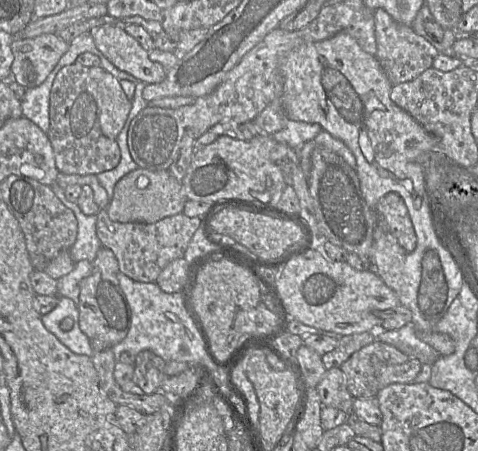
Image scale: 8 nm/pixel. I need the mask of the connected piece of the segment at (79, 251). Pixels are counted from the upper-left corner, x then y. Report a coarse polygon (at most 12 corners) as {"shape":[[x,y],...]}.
{"shape":[[55,181],[53,193],[76,217],[78,234],[70,248],[74,263],[93,262],[102,244],[96,234],[97,215],[85,215],[66,199]]}

